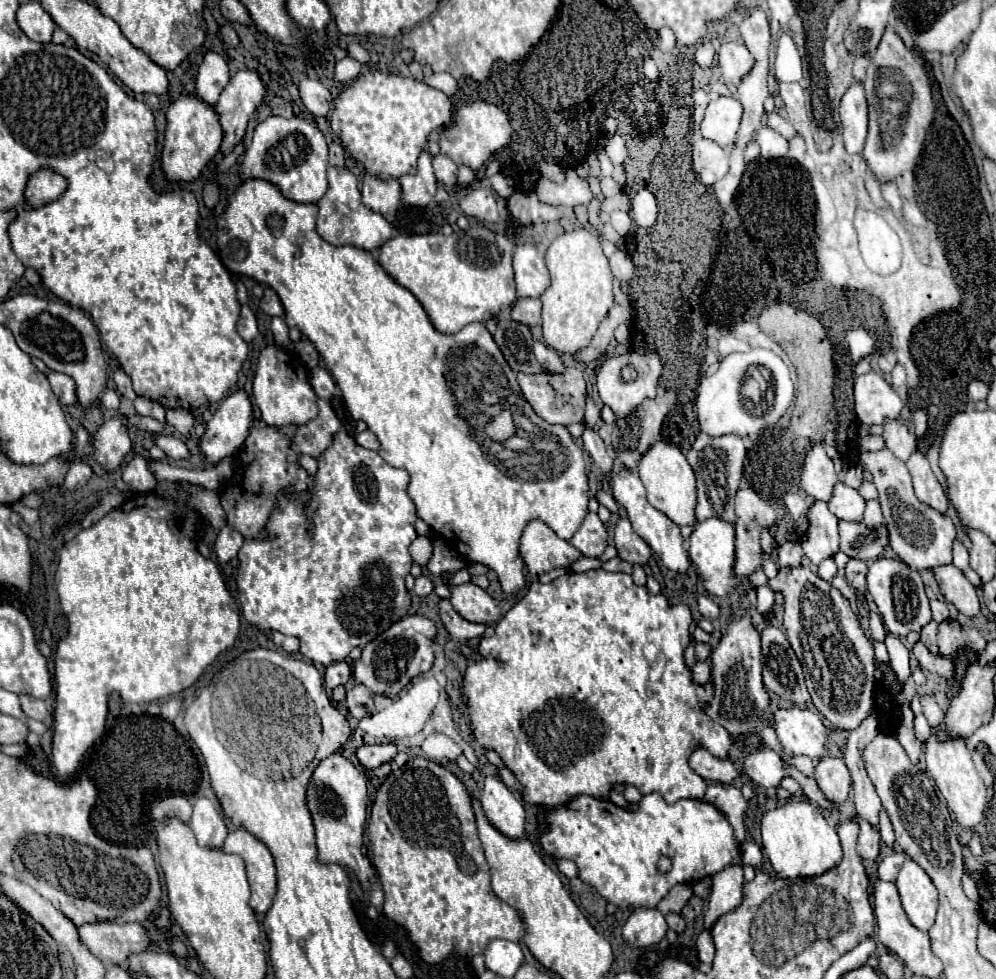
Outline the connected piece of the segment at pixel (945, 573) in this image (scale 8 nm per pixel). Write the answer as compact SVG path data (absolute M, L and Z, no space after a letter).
M954 565L936 567L934 577L940 585L942 595L966 617L976 617L980 613L980 597L976 587L958 571Z

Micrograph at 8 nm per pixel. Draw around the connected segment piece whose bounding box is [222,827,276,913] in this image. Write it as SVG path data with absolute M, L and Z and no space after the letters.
M244 827L230 831L222 849L244 857L246 875L252 889L252 909L256 913L266 913L276 895L276 865L270 849Z

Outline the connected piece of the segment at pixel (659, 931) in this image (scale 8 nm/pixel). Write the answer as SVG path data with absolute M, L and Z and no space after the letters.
M636 909L622 927L622 937L630 947L652 947L664 939L668 925L658 909Z

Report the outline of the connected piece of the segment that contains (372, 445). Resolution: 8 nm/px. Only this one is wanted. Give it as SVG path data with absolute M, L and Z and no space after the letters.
M364 431L364 433L360 433L360 435L356 437L356 441L358 441L362 447L372 449L372 451L376 451L376 449L380 447L380 443L378 443L378 439L376 439L376 435L374 435L372 431Z

